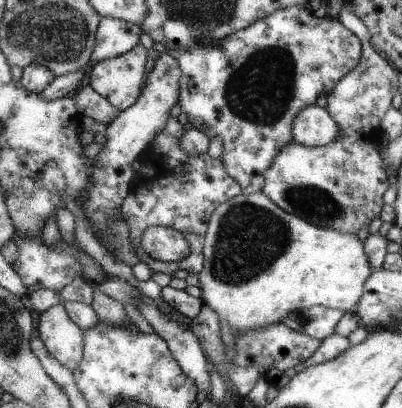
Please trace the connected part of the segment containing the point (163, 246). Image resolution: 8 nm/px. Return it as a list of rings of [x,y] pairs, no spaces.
[[[156,226],[148,228],[143,236],[143,248],[156,261],[178,263],[191,254],[191,245],[180,230]]]

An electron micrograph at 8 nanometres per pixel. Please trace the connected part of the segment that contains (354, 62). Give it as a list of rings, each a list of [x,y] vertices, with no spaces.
[[[310,7],[280,8],[225,39],[196,42],[188,50],[175,53],[182,66],[178,107],[198,129],[210,137],[222,138],[221,158],[227,172],[243,186],[243,193],[254,194],[263,188],[265,174],[276,156],[294,140],[292,128],[299,114],[310,104],[316,105],[321,95],[328,96],[328,92],[334,91],[340,80],[359,66],[362,58],[363,42],[337,18],[319,18]]]

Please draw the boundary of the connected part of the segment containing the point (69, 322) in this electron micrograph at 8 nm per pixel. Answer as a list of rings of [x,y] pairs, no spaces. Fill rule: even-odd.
[[[58,304],[37,315],[38,335],[53,356],[74,371],[84,359],[85,330],[80,328],[68,312],[67,304]]]

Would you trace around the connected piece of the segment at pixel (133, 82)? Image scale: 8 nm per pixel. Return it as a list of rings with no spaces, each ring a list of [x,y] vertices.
[[[139,43],[135,50],[123,56],[98,62],[87,80],[114,107],[122,112],[129,110],[145,84],[146,54],[147,49]]]

